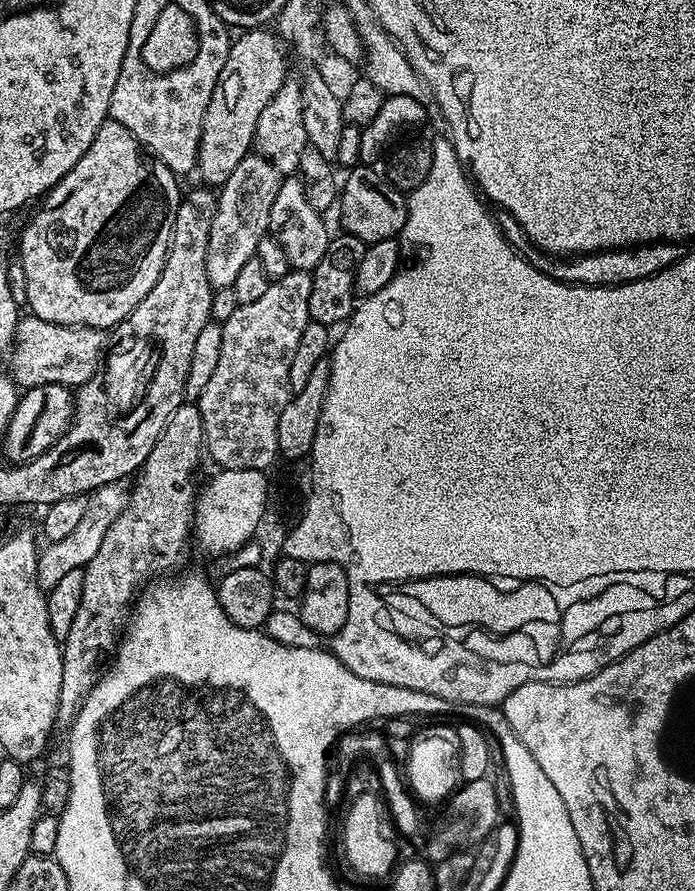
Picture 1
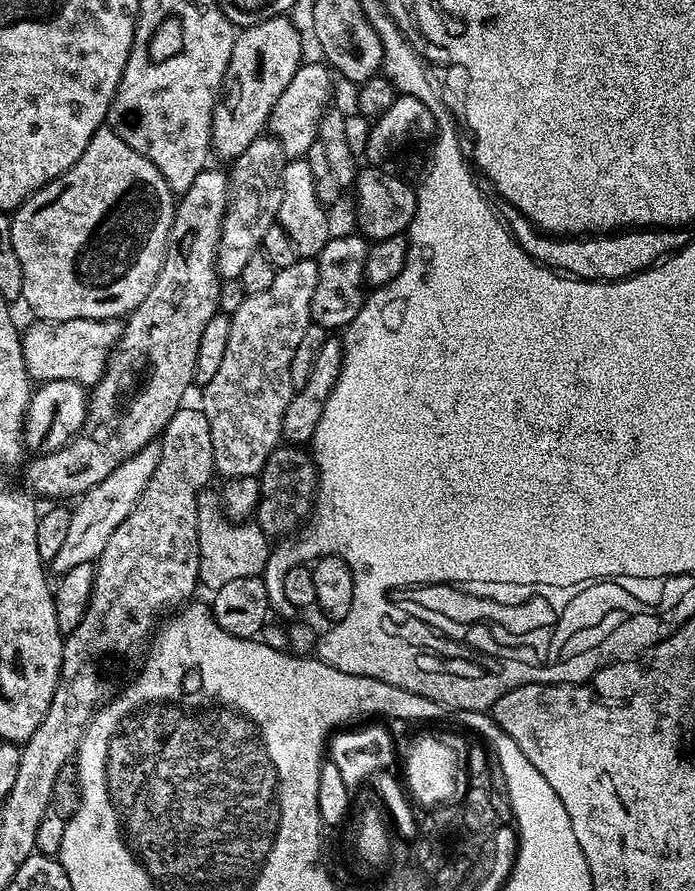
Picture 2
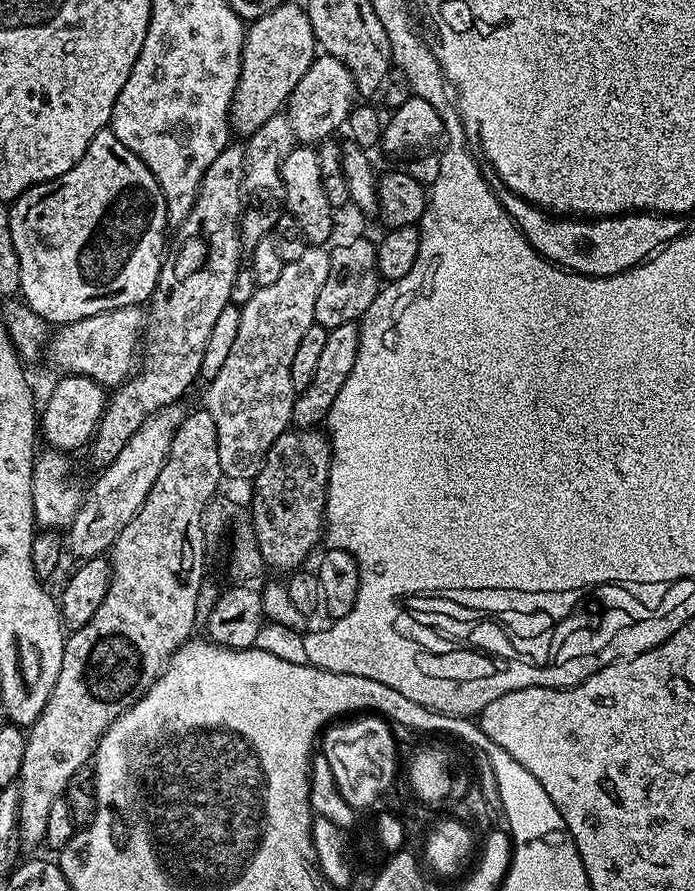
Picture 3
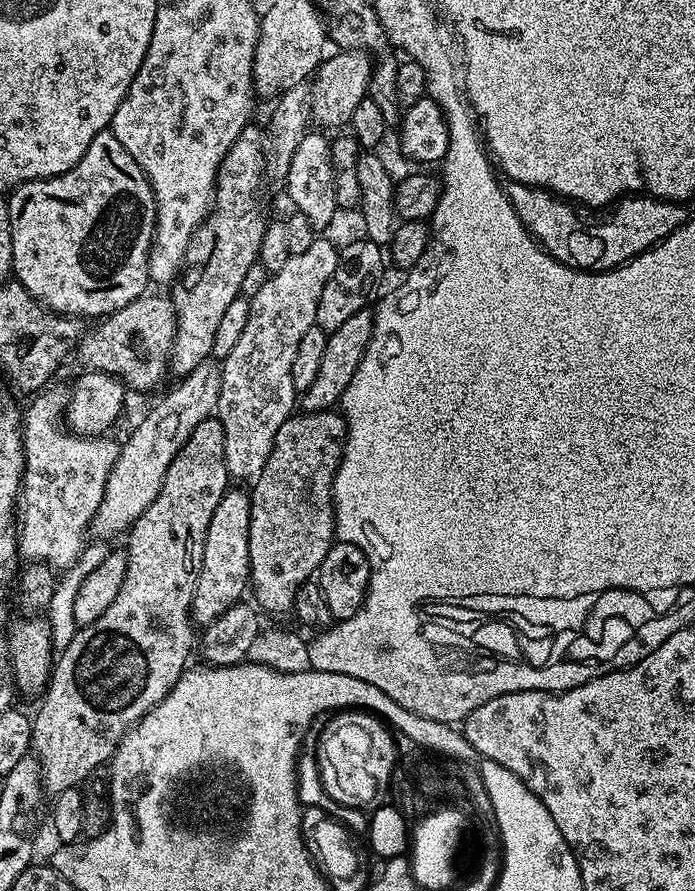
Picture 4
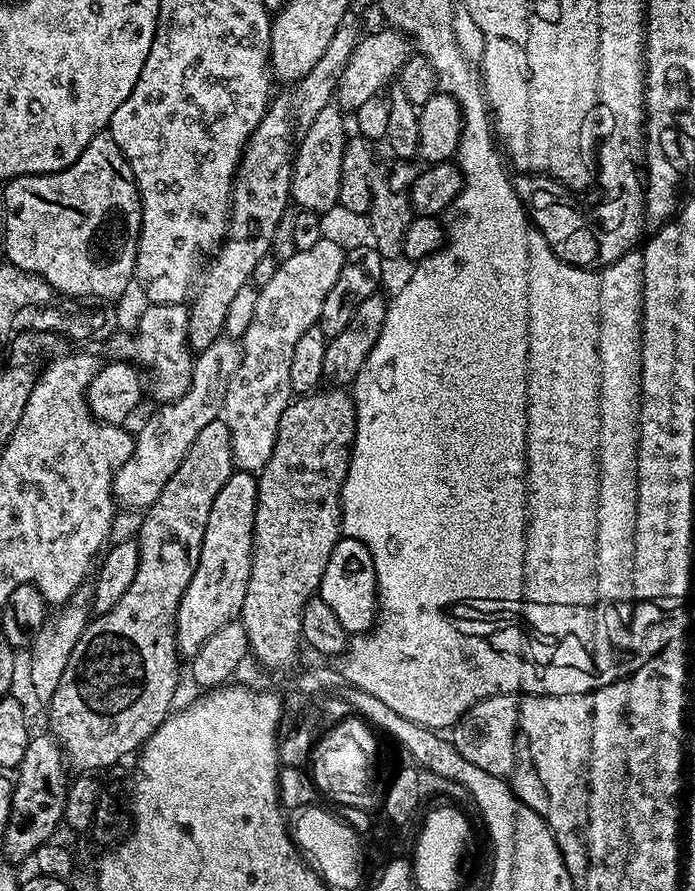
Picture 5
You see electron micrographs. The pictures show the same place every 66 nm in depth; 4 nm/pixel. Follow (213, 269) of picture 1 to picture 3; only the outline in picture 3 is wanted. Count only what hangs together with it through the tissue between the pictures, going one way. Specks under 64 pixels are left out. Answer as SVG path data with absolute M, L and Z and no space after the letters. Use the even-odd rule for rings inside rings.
M277 114L266 118L258 130L247 137L244 148L244 178L242 181L242 196L252 205L245 207L240 214L240 242L245 249L251 250L262 237L269 235L275 229L278 218L282 215L284 204L284 183L280 167L282 162L297 147L296 132L287 115Z

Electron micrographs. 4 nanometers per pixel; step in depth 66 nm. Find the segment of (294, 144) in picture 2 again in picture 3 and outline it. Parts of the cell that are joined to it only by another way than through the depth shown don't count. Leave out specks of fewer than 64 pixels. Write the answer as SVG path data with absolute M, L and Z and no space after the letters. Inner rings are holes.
M317 55L310 70L302 74L302 82L294 86L286 105L286 115L292 122L297 141L304 146L316 146L336 134L332 132L339 128L341 131L347 125L348 115L352 113L357 96L356 83L346 65L333 56Z

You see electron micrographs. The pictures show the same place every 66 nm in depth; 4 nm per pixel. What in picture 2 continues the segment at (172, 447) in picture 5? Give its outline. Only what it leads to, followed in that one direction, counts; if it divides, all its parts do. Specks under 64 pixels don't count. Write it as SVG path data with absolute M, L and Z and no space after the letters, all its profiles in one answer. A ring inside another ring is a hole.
M159 443L147 444L145 448L138 450L138 454L124 460L122 466L106 474L106 478L102 478L98 486L94 486L75 501L76 508L71 509L70 531L67 532L58 554L54 554L50 562L53 573L56 571L56 574L63 574L74 570L74 566L82 566L82 562L95 562L100 559L102 550L106 550L106 542L110 542L110 534L114 534L114 530L122 526L130 510L134 510L142 490L146 490L146 482L150 482L154 475L154 466L158 466L159 457Z

